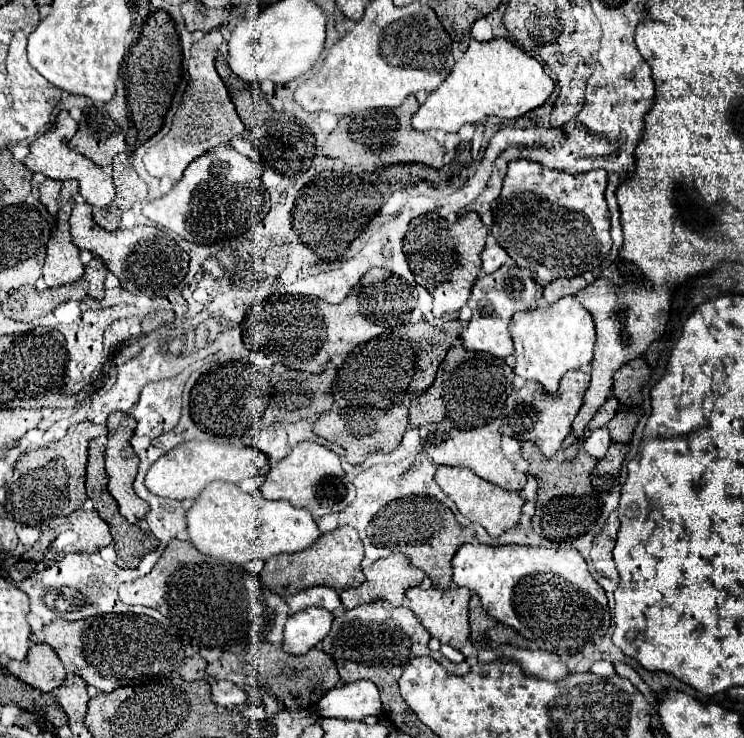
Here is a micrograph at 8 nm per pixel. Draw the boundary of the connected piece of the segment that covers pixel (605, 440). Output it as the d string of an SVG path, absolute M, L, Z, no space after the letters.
M601 427L601 429L593 431L593 433L583 441L583 449L585 449L591 457L601 459L601 457L607 453L609 443L611 443L609 431L607 431L607 427Z

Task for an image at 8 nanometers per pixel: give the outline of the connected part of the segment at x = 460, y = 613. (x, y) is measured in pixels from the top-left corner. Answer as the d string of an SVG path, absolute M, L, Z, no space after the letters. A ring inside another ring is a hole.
M449 587L449 591L413 591L409 589L407 605L419 617L421 625L431 633L431 637L439 639L441 643L451 643L455 649L463 649L469 641L469 613L467 603L471 597L469 589L463 587Z

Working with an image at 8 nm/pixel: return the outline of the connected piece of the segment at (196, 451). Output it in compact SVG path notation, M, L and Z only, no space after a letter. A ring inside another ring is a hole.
M187 441L177 445L151 465L145 477L145 485L153 495L183 501L183 499L197 499L203 487L213 481L241 483L243 479L255 477L259 473L265 475L267 469L269 469L267 455L257 451L255 447L219 445L213 441Z

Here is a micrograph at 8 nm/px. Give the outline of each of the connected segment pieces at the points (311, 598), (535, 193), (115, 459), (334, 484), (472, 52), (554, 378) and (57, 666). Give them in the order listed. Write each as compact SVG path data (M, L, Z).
M309 587L309 589L303 589L291 597L285 597L283 595L283 601L285 605L289 607L289 615L309 607L309 605L317 605L317 607L323 607L327 611L343 611L343 605L339 601L339 595L337 591L333 591L331 587Z
M509 161L501 195L493 205L491 235L501 247L505 247L517 267L531 269L543 285L559 277L575 277L585 271L593 271L609 255L613 245L609 237L609 209L605 203L605 183L605 169L571 175L563 171L553 171L549 167L541 167L541 163L535 161Z
M115 411L109 415L107 419L107 431L109 431L109 443L105 447L105 467L107 467L107 475L109 475L109 493L113 495L113 499L117 501L119 505L119 513L129 521L129 523L137 523L139 519L143 519L149 511L149 505L139 499L133 491L133 479L137 475L137 465L139 465L139 457L135 455L129 439L133 437L133 431L135 431L135 419L127 413L121 413L121 411Z
M299 443L285 459L277 461L267 473L261 491L265 499L283 499L295 507L309 509L313 519L343 511L355 499L355 487L345 479L339 455L319 443Z
M505 37L491 41L471 39L463 57L455 63L441 87L429 93L427 101L417 109L411 123L417 131L441 129L447 133L457 133L461 125L479 123L487 115L505 119L521 117L523 113L543 105L553 89L553 79L543 71L541 63Z
M561 297L559 301L547 305L547 307L537 307L537 309L527 309L527 311L517 311L517 315L513 315L511 323L509 323L509 333L515 345L515 373L523 379L529 381L537 381L543 385L543 389L547 393L555 393L559 387L559 379L563 377L563 373L567 373L569 369L577 369L581 365L589 365L593 359L593 343L595 343L595 327L593 327L593 319L589 315L589 311L585 311L585 307L581 307L573 297Z
M47 644L33 645L23 661L9 661L7 671L43 693L51 693L65 679L59 657Z

